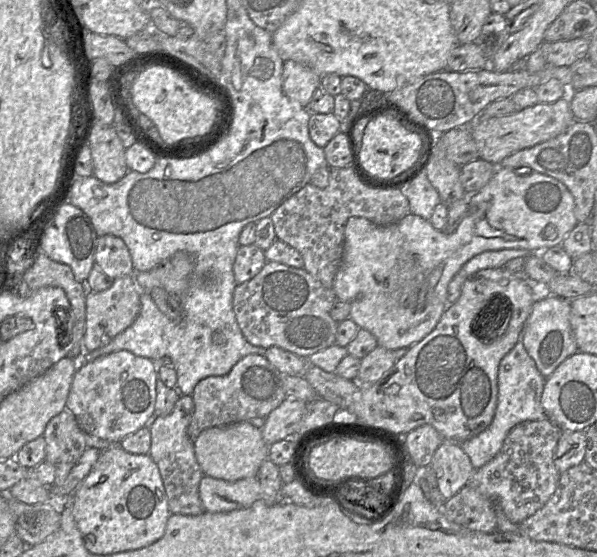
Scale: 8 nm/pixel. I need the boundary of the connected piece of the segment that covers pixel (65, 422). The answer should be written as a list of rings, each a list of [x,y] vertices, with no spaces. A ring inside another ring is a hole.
[[[64,409],[50,419],[42,436],[46,442],[45,460],[55,468],[53,485],[60,486],[87,447],[84,431],[75,416]]]

